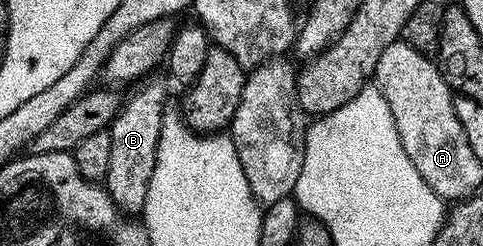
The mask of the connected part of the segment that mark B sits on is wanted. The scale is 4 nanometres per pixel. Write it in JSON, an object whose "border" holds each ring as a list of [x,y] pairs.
{"border":[[[151,81],[124,100],[121,112],[107,128],[111,137],[111,162],[107,165],[107,177],[103,180],[103,186],[113,198],[118,211],[122,213],[140,212],[145,206],[147,189],[158,153],[162,117],[166,110],[164,87],[157,81]]]}

